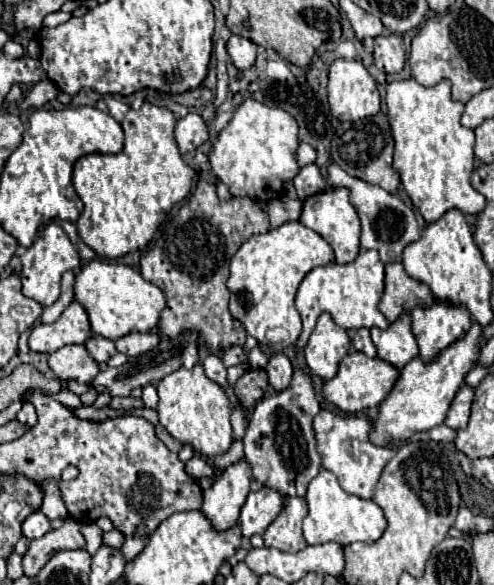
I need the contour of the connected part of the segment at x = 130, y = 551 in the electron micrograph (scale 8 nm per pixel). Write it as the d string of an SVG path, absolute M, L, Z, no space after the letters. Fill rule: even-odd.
M134 537L134 539L126 539L124 541L124 545L120 547L120 553L124 555L126 561L132 561L134 557L138 557L142 553L142 549L144 549L144 541Z

